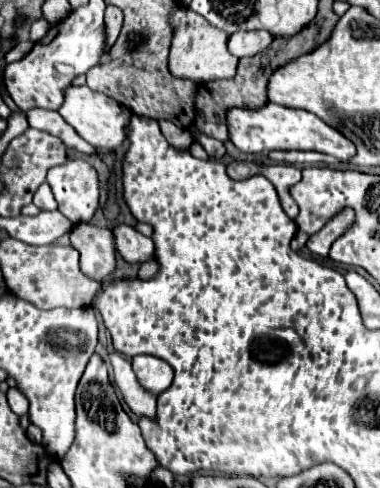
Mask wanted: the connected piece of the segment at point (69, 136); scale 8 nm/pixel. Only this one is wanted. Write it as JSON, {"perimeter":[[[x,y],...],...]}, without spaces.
{"perimeter":[[[34,107],[34,109],[26,111],[26,119],[28,119],[28,125],[32,129],[40,129],[40,131],[46,131],[50,135],[60,137],[66,147],[72,147],[72,149],[76,149],[80,153],[88,153],[88,155],[96,153],[94,147],[90,143],[86,143],[56,111]]]}

